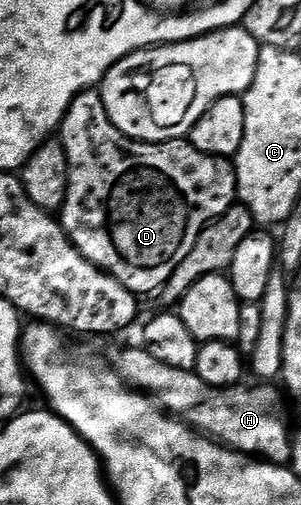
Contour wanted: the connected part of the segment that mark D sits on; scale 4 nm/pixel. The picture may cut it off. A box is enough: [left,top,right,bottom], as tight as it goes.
[60,89,238,297]

